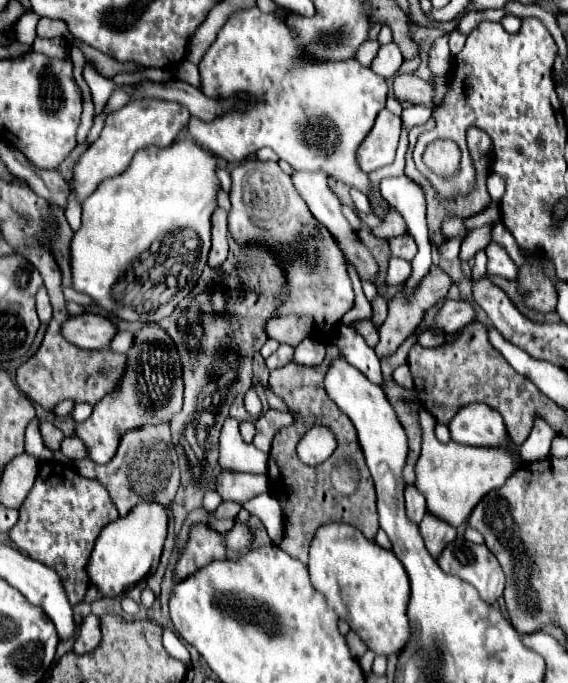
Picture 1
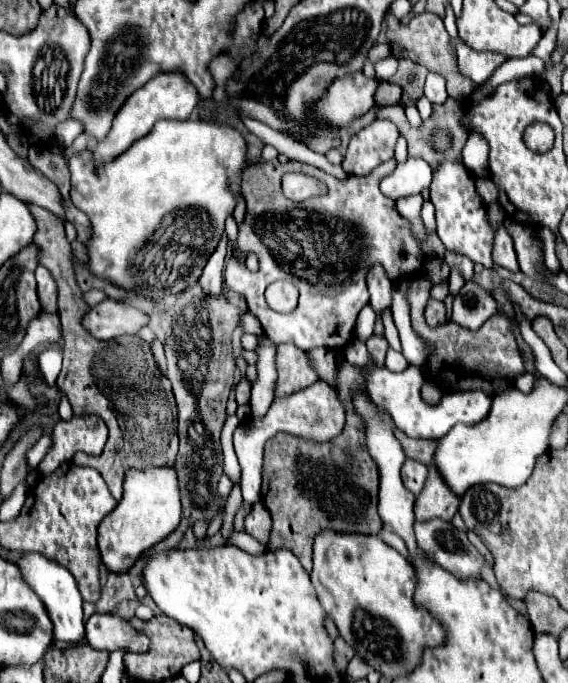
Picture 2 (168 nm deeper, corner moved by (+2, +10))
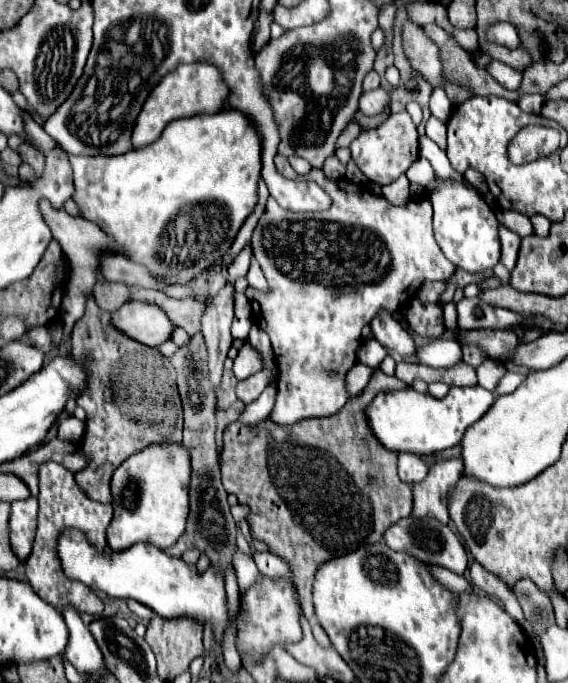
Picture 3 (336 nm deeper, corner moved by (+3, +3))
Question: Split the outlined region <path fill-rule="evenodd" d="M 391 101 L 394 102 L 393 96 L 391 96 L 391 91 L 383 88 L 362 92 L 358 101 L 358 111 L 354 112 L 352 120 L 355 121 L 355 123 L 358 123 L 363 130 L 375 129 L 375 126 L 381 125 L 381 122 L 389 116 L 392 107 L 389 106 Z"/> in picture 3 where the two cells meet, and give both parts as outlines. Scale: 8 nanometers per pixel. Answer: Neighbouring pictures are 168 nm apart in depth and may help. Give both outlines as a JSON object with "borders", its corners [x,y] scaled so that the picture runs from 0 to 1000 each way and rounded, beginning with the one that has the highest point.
{"borders":[[[[674,129],[637,135],[630,148],[630,163],[653,171],[673,168],[673,165],[680,165],[683,160],[688,160],[690,155],[685,155],[688,148],[694,149],[688,133]]],[[[683,160],[683,163],[673,165],[673,168],[653,171],[648,167],[636,165],[636,163],[625,163],[620,176],[625,177],[625,180],[630,180],[639,190],[660,189],[660,184],[671,183],[671,179],[685,170],[687,164],[688,160]]]]}

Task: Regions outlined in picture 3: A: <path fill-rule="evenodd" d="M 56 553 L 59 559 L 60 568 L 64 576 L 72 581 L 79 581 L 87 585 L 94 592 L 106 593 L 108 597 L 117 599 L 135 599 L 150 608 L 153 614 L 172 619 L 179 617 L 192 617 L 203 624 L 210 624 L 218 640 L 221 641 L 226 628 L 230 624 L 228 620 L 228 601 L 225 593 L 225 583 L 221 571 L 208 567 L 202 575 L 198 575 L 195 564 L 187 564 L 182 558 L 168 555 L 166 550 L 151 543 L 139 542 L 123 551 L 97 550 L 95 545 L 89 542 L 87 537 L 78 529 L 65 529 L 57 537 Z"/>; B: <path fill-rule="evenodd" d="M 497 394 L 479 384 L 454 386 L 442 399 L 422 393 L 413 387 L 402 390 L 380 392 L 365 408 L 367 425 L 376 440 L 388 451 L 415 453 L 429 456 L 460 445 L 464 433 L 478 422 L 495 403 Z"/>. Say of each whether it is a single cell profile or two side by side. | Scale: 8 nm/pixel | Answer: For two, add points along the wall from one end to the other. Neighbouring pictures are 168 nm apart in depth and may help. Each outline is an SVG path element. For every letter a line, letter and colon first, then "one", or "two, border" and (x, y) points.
A: one
B: one

